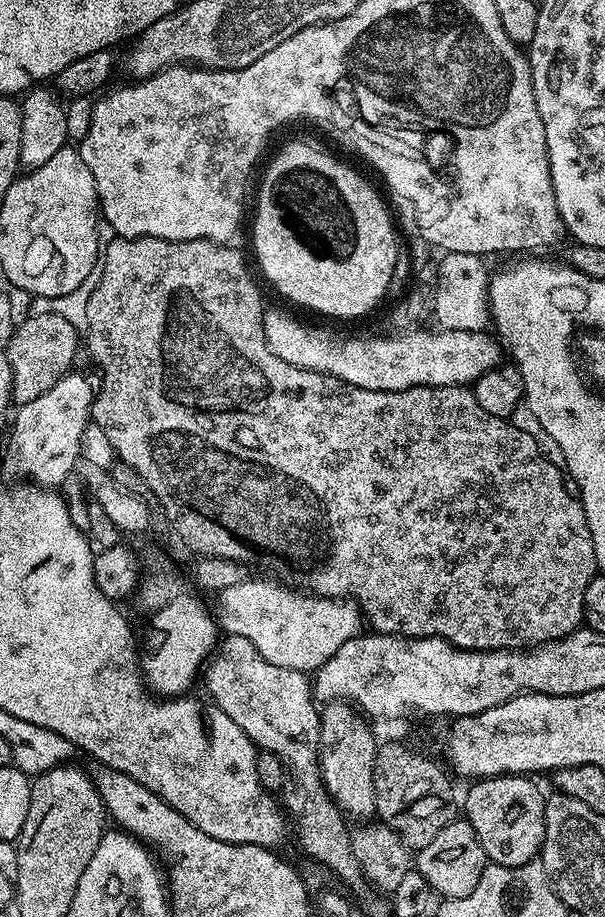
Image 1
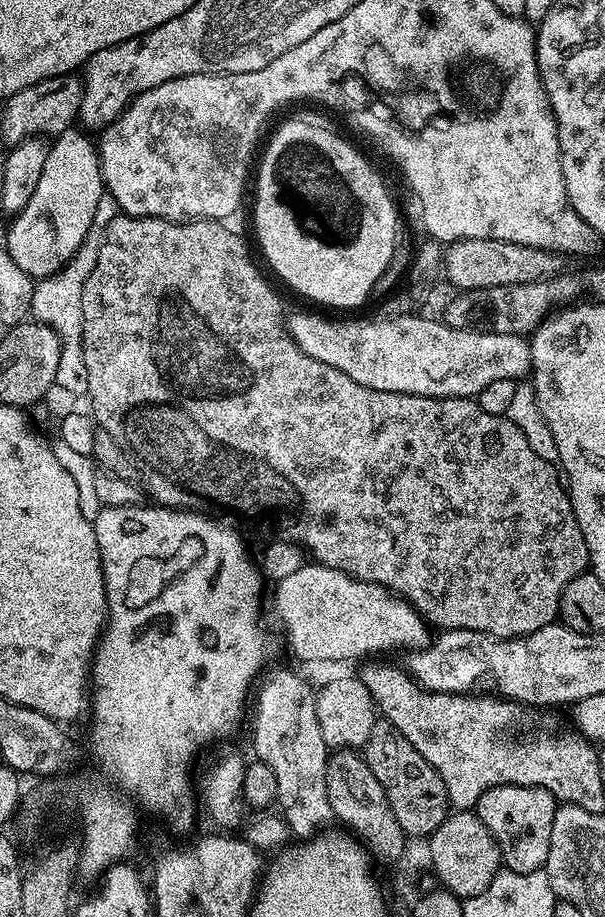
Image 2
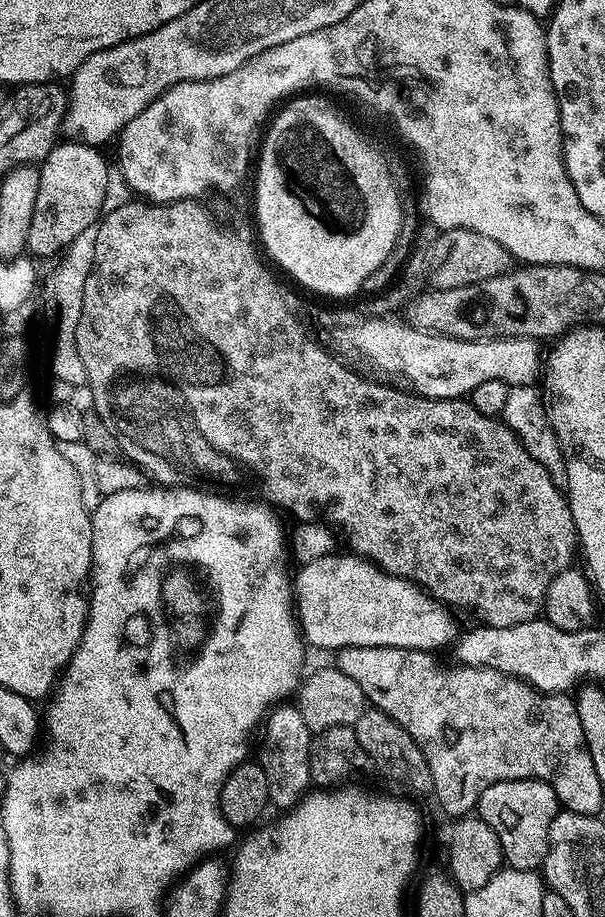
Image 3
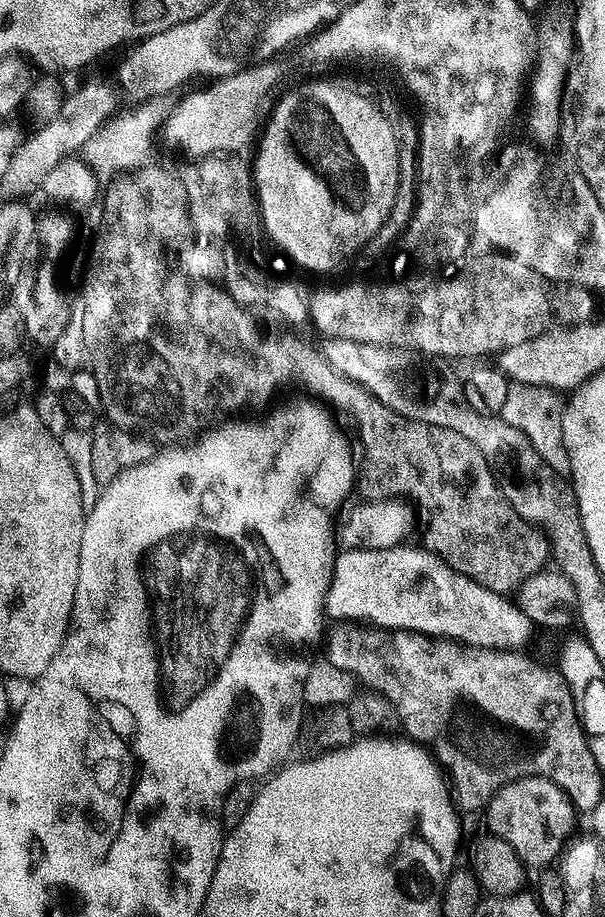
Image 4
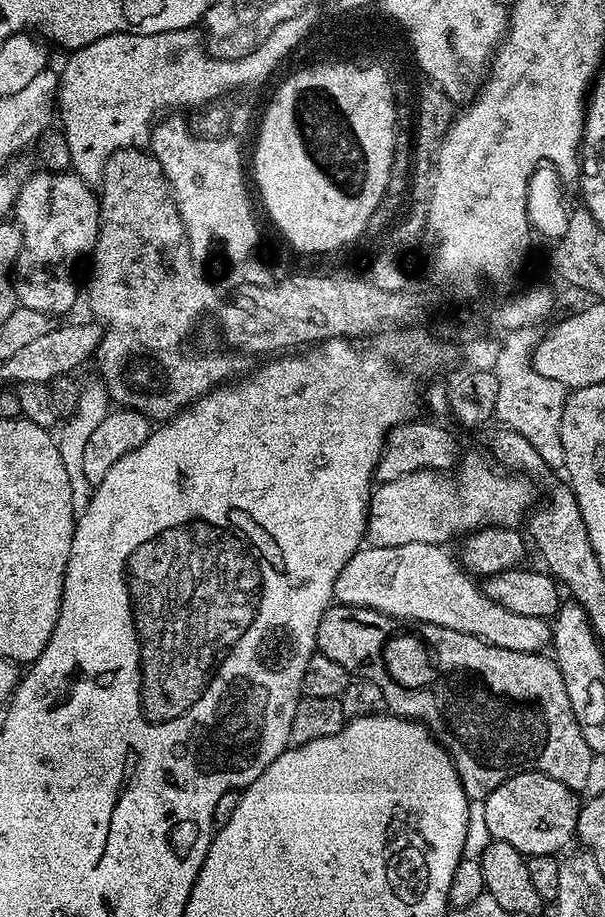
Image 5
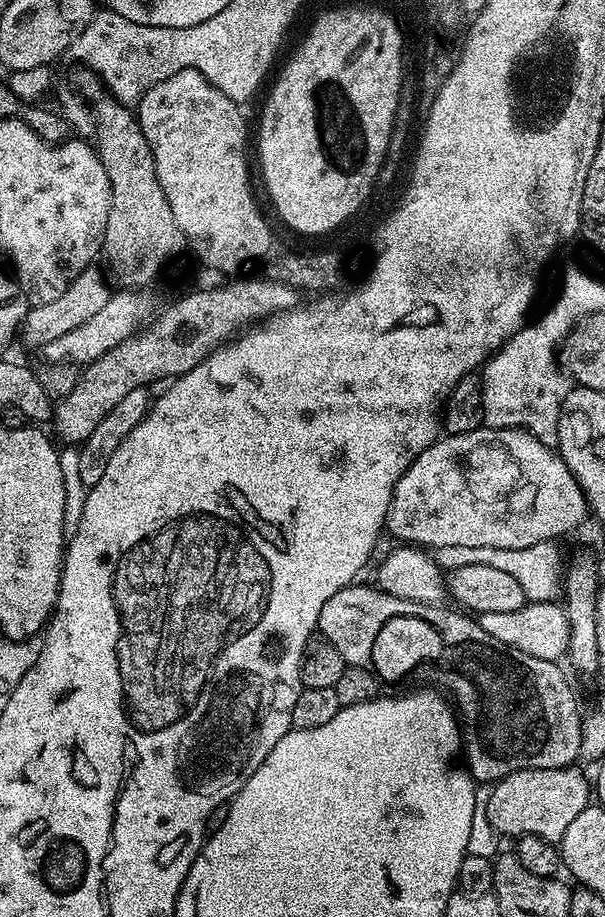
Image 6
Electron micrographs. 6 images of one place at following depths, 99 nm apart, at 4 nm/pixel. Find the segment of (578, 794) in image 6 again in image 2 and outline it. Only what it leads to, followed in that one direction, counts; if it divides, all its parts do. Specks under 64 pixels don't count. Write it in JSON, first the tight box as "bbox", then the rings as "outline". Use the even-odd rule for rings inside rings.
{"bbox":[474,784,558,874],"outline":[[[507,784],[486,790],[474,811],[486,830],[490,830],[503,867],[510,872],[530,874],[541,871],[550,854],[550,830],[557,807],[558,801],[546,790]]]}

